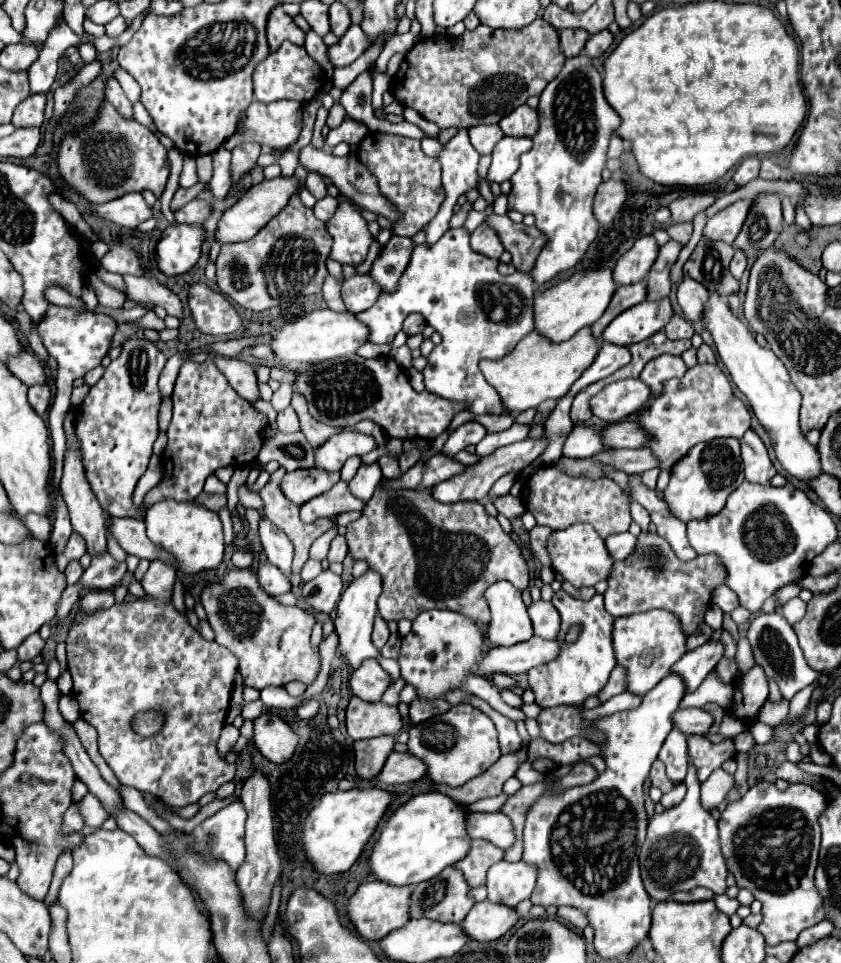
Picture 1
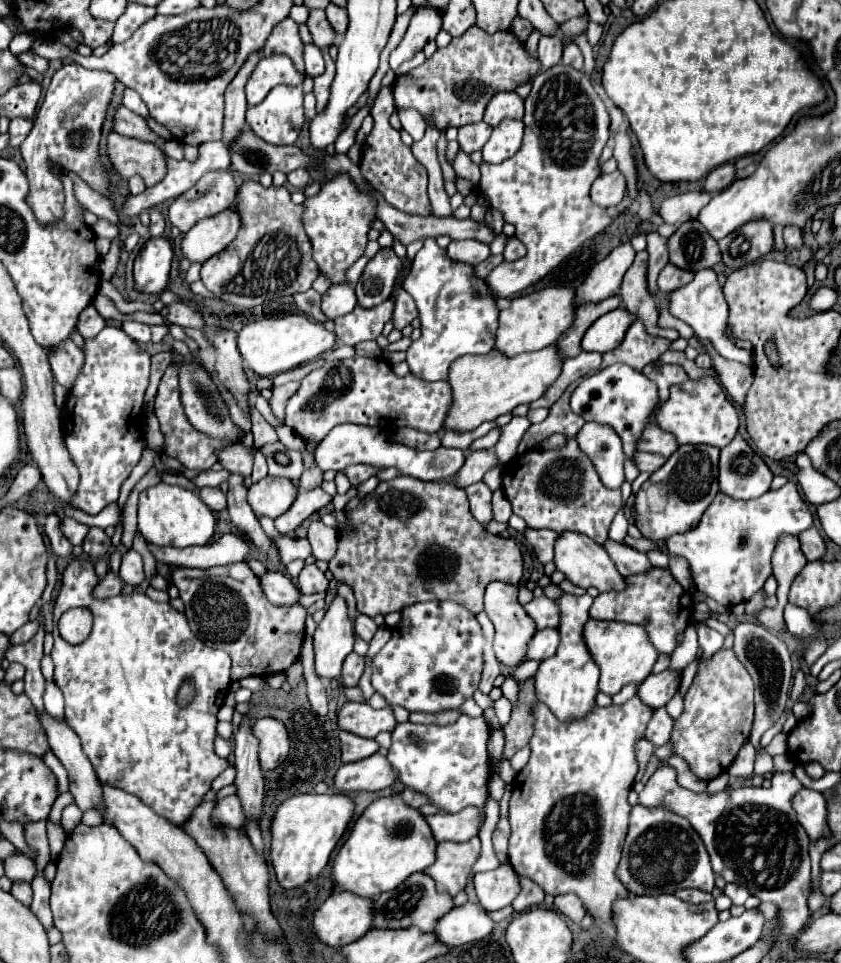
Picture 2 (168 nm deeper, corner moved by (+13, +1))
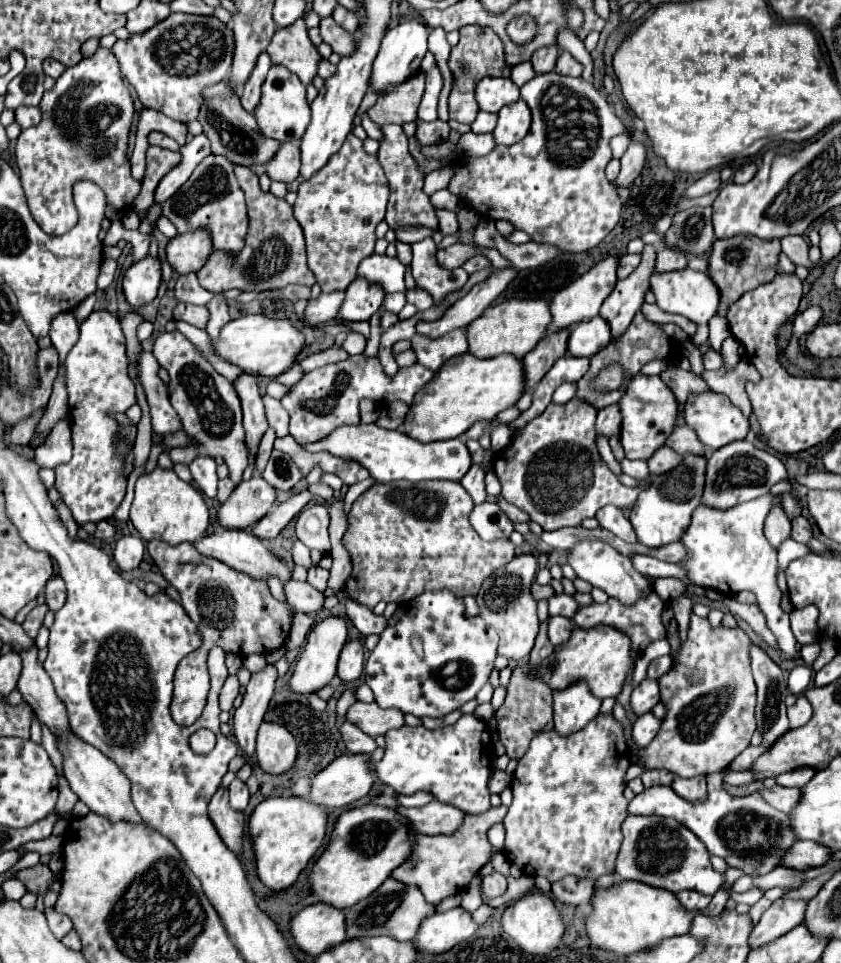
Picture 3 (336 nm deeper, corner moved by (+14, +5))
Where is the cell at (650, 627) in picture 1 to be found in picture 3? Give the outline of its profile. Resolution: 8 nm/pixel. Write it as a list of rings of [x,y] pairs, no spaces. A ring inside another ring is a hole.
[[[606,626],[582,630],[574,628],[570,640],[566,644],[560,644],[554,648],[554,652],[538,662],[534,666],[534,672],[540,680],[544,680],[552,690],[564,690],[576,682],[586,682],[590,692],[604,700],[604,698],[616,698],[622,690],[624,678],[634,666],[632,654],[630,654],[630,638],[622,636],[622,632]]]

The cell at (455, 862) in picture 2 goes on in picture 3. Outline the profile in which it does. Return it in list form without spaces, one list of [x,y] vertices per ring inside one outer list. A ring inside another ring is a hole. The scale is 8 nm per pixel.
[[[498,806],[482,814],[464,814],[462,826],[450,836],[416,836],[412,854],[406,858],[406,862],[392,870],[390,878],[420,888],[426,902],[438,906],[444,898],[462,892],[470,884],[474,874],[478,874],[480,868],[492,858],[492,854],[498,852],[488,842],[486,832],[492,824],[501,823],[507,811],[506,806]]]

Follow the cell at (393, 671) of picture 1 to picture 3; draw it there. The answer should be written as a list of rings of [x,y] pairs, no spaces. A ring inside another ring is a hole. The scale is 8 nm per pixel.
[[[354,688],[344,690],[344,694],[342,694],[342,698],[338,700],[338,706],[336,706],[338,716],[346,716],[346,710],[348,710],[354,702],[356,702],[356,700],[354,700]]]

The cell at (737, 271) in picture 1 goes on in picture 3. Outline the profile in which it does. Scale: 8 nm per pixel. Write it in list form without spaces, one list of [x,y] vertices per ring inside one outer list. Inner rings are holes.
[[[690,268],[662,272],[662,274],[654,272],[650,282],[652,282],[652,292],[656,296],[656,304],[660,306],[660,310],[672,312],[672,314],[682,314],[682,316],[690,318],[692,322],[696,322],[698,334],[694,334],[690,340],[696,346],[704,344],[708,340],[708,320],[716,314],[716,308],[720,302],[720,292],[718,292],[718,288],[714,288],[714,282],[710,278],[706,278],[704,272],[696,272]]]

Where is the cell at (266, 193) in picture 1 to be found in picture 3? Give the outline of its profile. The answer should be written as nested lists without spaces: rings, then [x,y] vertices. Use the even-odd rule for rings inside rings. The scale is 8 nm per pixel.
[[[202,230],[178,234],[166,246],[166,260],[180,276],[198,272],[206,264],[210,254],[212,240],[210,234]]]

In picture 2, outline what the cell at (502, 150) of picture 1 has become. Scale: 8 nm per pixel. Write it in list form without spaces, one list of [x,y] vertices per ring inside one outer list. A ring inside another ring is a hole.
[[[503,120],[503,124],[493,128],[491,138],[483,146],[483,162],[485,164],[499,164],[511,158],[523,138],[523,122],[521,120]]]

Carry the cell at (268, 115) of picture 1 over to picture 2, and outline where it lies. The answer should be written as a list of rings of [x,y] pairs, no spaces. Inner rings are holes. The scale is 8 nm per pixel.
[[[279,86],[257,106],[247,108],[247,124],[261,140],[283,146],[293,144],[305,122],[303,88]]]

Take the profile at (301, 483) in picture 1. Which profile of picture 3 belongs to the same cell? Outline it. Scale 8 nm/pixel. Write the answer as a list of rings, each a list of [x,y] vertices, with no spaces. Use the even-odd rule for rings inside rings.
[[[254,476],[248,482],[240,482],[226,502],[218,508],[218,524],[230,530],[244,530],[256,524],[274,506],[276,492],[266,480]]]

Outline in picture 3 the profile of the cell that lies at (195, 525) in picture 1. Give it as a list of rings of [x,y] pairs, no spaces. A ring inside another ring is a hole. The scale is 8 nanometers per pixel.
[[[156,466],[152,472],[142,474],[136,480],[136,494],[130,510],[130,520],[144,540],[160,538],[174,546],[180,542],[198,540],[208,528],[210,514],[202,494],[192,484],[180,480],[174,470],[162,470],[160,466]]]

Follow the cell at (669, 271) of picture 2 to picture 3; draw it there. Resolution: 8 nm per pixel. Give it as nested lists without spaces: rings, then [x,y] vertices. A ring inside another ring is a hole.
[[[662,248],[656,254],[656,272],[670,272],[670,270],[682,270],[686,268],[686,256],[680,250],[674,248]]]

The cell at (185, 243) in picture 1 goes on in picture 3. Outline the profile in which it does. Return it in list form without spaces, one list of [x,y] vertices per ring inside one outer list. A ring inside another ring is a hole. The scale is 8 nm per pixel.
[[[148,256],[146,260],[132,264],[126,270],[124,282],[122,282],[126,302],[134,308],[140,308],[140,306],[152,302],[158,294],[160,280],[162,280],[162,270],[160,270],[158,258]]]

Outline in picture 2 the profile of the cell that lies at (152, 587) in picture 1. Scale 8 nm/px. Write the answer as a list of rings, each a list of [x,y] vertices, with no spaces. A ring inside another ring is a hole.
[[[129,550],[123,554],[121,560],[121,580],[129,586],[139,586],[145,580],[143,574],[143,558],[139,552]]]

